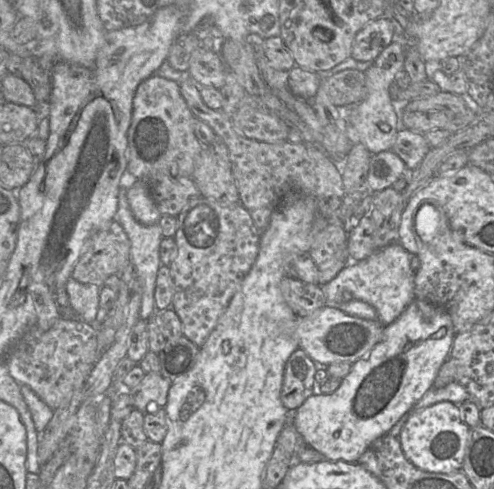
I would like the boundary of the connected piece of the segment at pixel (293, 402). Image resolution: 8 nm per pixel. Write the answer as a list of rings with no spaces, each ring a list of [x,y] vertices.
[[[300,347],[288,358],[281,389],[281,401],[290,412],[296,411],[313,394],[317,364]]]

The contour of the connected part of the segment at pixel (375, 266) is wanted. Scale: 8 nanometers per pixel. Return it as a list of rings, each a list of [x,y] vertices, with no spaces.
[[[397,245],[388,252],[378,252],[376,258],[367,262],[351,262],[336,278],[328,284],[321,286],[325,295],[325,306],[327,302],[342,302],[342,294],[348,291],[354,299],[361,300],[372,305],[378,315],[378,320],[384,326],[392,324],[404,312],[404,310],[415,300],[414,294],[415,271],[410,265],[410,253],[401,246]]]

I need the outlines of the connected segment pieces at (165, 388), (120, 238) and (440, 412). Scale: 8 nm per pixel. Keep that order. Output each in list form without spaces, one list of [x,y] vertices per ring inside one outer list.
[[[146,373],[143,379],[129,390],[133,405],[143,414],[155,413],[165,408],[171,382],[161,374]]]
[[[113,220],[91,238],[71,277],[83,284],[102,287],[108,277],[120,277],[130,262],[130,241],[121,225]]]
[[[441,401],[410,416],[398,438],[405,456],[419,469],[432,473],[454,473],[462,470],[469,435],[470,427],[463,420],[460,406]]]

